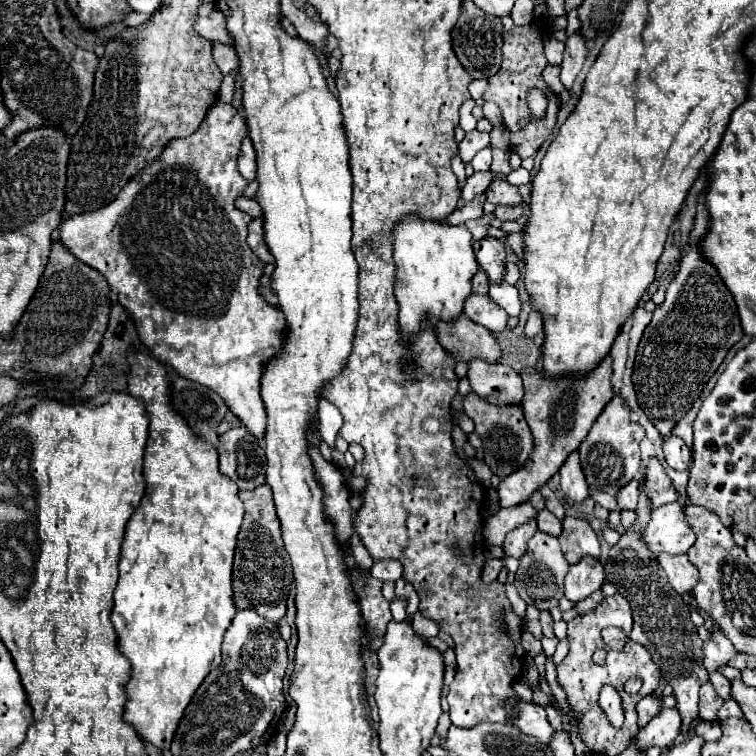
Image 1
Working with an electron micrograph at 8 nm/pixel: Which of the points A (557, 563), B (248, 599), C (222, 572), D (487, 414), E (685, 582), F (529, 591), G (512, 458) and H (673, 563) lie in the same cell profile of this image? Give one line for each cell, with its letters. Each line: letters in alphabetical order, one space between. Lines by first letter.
A F
B
C
D G
E H

